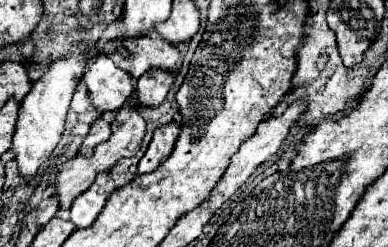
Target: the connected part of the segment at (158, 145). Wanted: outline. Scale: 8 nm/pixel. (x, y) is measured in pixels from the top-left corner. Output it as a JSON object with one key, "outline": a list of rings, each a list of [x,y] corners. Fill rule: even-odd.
{"outline":[[[169,123],[163,125],[159,129],[155,129],[155,135],[145,151],[145,155],[141,157],[139,165],[137,165],[137,175],[145,175],[155,171],[163,161],[167,161],[167,157],[171,155],[171,149],[179,137],[179,125],[177,123]]]}

